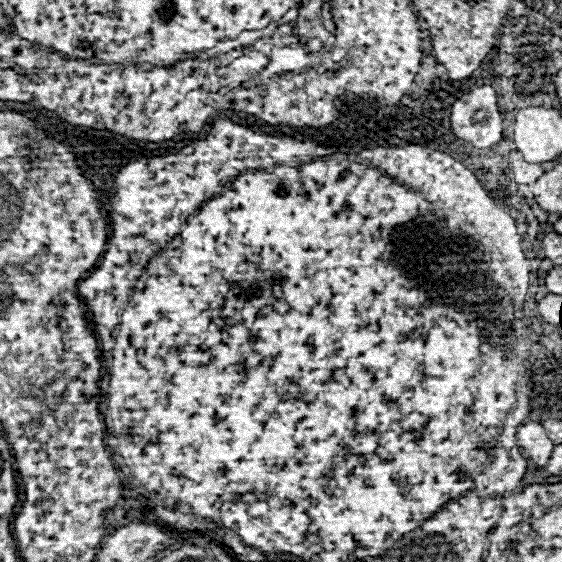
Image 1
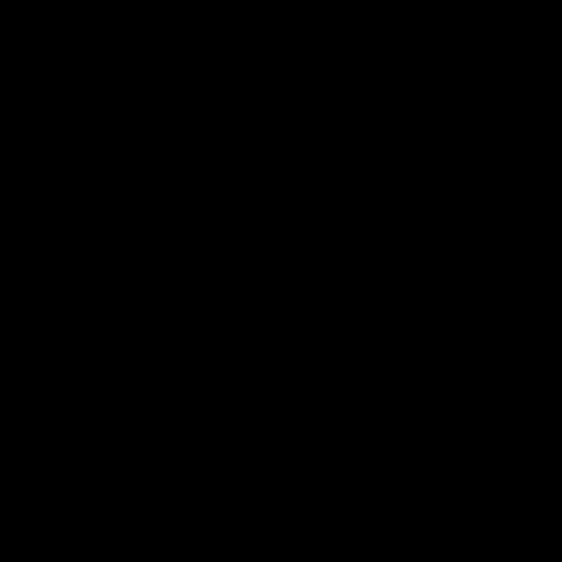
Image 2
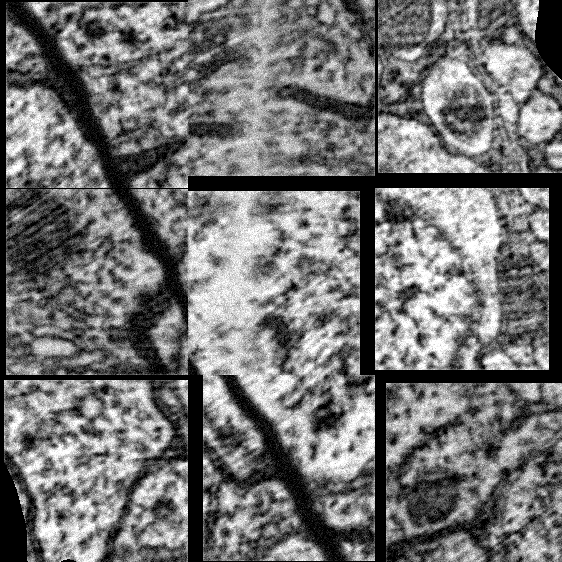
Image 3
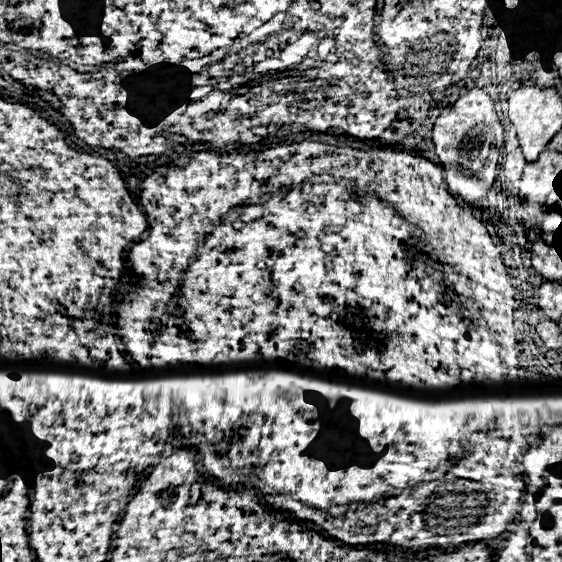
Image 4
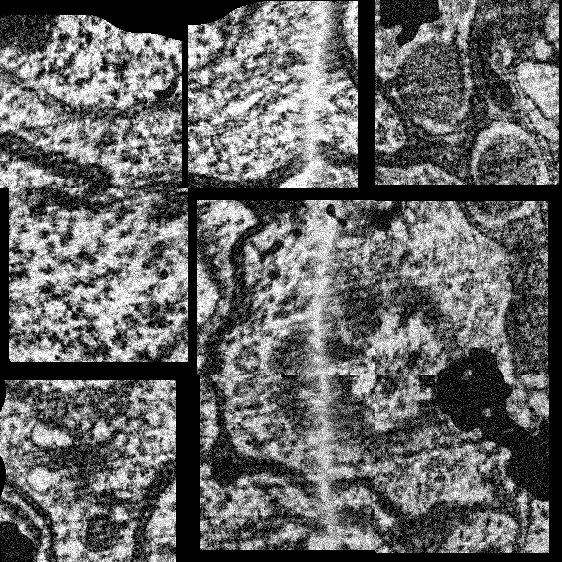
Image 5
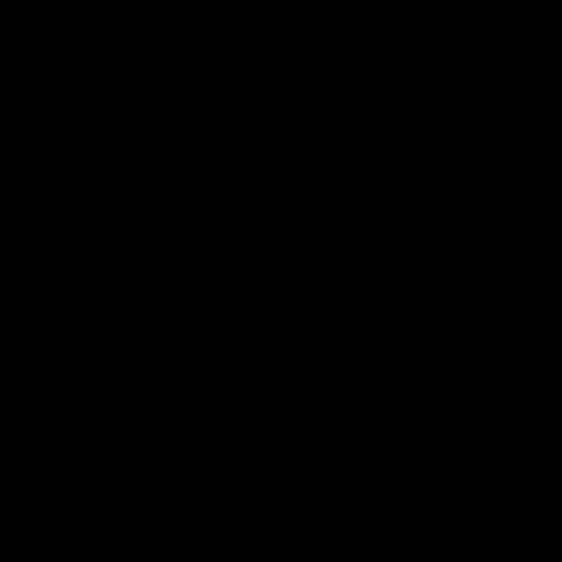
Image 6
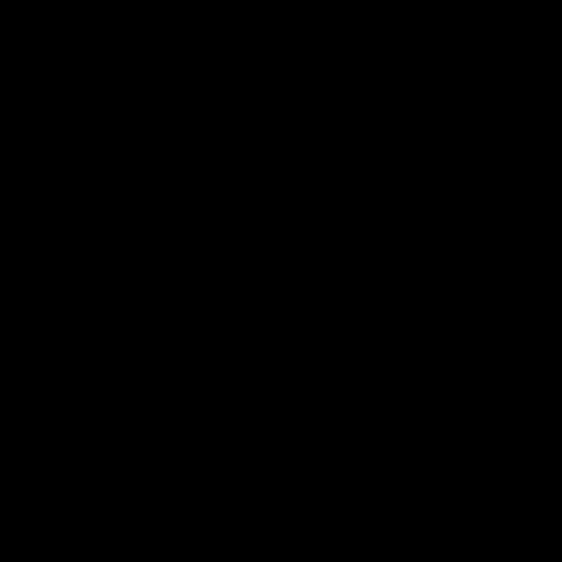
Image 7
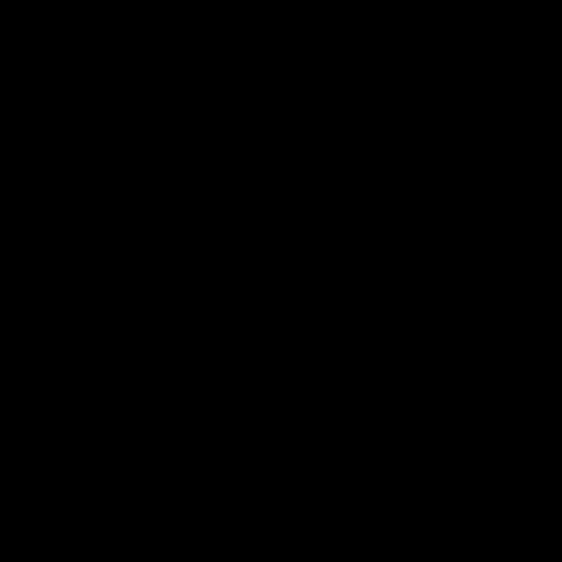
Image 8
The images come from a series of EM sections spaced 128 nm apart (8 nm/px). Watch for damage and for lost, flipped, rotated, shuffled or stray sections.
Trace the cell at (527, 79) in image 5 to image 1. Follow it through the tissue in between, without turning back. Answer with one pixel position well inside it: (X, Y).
(542, 133)

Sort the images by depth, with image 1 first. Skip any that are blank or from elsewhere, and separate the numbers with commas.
1, 4, 3, 5

